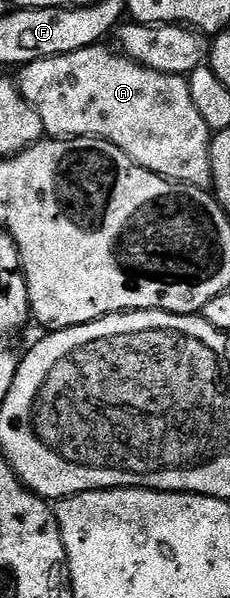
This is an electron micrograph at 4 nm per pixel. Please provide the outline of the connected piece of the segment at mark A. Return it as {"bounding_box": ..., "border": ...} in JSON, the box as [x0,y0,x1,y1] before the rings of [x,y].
{"bounding_box":[19,45,213,188],"border":[[[97,45],[78,49],[78,53],[25,63],[19,68],[20,92],[38,113],[38,117],[42,117],[45,136],[53,139],[105,139],[118,145],[118,149],[142,165],[142,169],[150,169],[150,173],[191,187],[211,188],[212,162],[208,144],[212,142],[213,132],[208,130],[206,121],[202,121],[198,114],[194,99],[190,97],[187,78],[158,73],[113,51],[108,45]]]}

